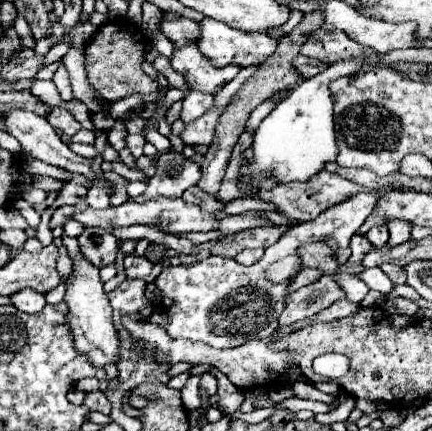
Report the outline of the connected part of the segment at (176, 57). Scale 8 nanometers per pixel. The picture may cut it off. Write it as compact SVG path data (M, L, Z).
M187 44L185 48L175 48L171 66L187 80L187 86L191 90L199 90L213 96L239 72L239 66L233 64L225 68L213 68L195 44Z

